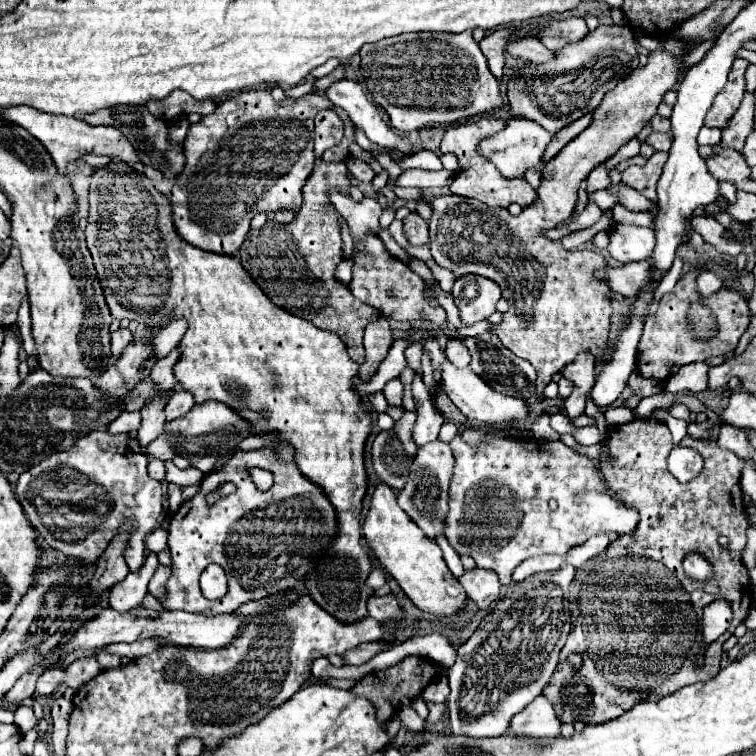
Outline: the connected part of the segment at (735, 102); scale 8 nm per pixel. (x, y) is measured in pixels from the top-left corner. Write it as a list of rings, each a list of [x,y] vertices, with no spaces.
[[[734,60],[730,74],[728,74],[728,82],[720,90],[720,94],[716,94],[714,104],[710,106],[710,110],[704,118],[704,126],[722,128],[734,116],[734,112],[738,110],[742,96],[746,92],[746,80],[744,80],[746,66],[748,66],[748,60]]]

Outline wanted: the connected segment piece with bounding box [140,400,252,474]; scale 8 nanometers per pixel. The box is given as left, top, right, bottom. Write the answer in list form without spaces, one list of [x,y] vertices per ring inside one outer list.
[[[204,402],[204,404],[194,404],[194,408],[172,422],[164,424],[164,434],[160,434],[156,440],[152,440],[152,444],[148,444],[146,448],[140,448],[140,452],[144,456],[152,456],[158,458],[162,462],[172,460],[174,456],[184,456],[194,468],[198,468],[200,472],[210,472],[210,466],[224,456],[230,448],[234,448],[242,438],[252,436],[252,432],[248,432],[248,424],[244,424],[240,420],[240,416],[236,416],[236,412],[232,412],[232,408],[228,408],[226,404],[220,402]]]

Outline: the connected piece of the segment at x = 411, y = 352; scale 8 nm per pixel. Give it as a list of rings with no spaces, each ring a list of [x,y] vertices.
[[[418,340],[418,342],[412,342],[412,344],[404,350],[404,356],[406,356],[406,364],[408,364],[408,368],[418,366],[418,356],[420,356],[420,352],[422,352],[422,348],[420,348],[420,340]]]

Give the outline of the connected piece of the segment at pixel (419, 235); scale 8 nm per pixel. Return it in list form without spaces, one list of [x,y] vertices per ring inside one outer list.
[[[408,214],[404,218],[404,234],[412,246],[428,244],[428,222],[422,220],[418,214]]]

